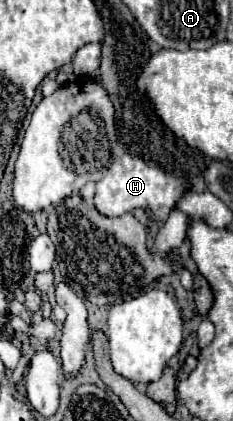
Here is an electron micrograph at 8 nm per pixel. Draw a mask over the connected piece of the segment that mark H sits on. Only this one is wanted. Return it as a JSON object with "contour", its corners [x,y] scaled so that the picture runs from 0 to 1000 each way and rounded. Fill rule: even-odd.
{"contour":[[[536,366],[519,375],[502,375],[476,390],[468,409],[416,432],[399,489],[416,494],[425,508],[468,513],[468,518],[511,513],[511,504],[571,504],[571,494],[639,494],[657,518],[708,527],[725,504],[751,494],[760,475],[794,461],[803,447],[811,447],[811,437],[794,428],[725,418],[691,399],[622,390],[605,375]]]}

